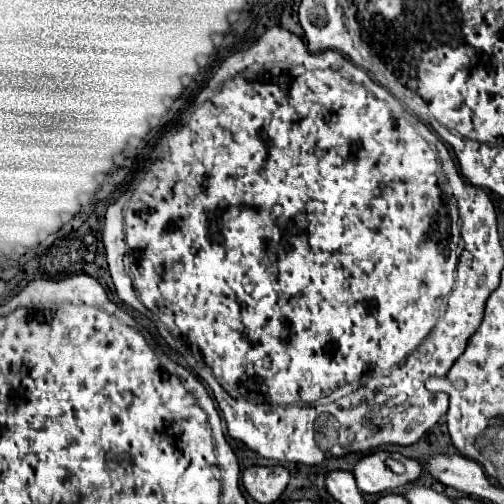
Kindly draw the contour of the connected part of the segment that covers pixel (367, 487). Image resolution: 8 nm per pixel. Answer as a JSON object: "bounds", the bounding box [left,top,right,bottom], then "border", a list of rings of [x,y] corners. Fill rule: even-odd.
{"bounds":[355,452,423,494],"border":[[[373,452],[363,456],[355,464],[355,480],[361,492],[365,494],[383,494],[383,492],[393,492],[399,488],[405,488],[407,484],[413,484],[421,478],[423,466],[417,460],[405,458],[401,454],[389,454],[389,452]],[[395,458],[405,466],[405,474],[395,474],[387,460]]]}

